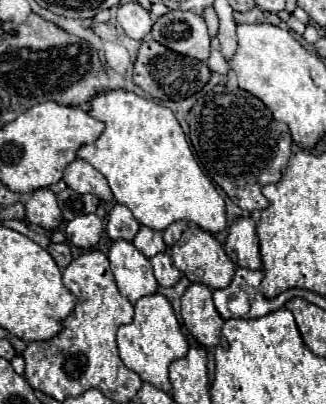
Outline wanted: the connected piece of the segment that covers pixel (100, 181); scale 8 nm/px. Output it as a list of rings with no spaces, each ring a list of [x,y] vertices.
[[[73,160],[71,164],[67,164],[65,172],[63,172],[63,182],[73,188],[79,194],[95,194],[101,200],[113,200],[111,188],[107,186],[107,180],[103,178],[103,174],[99,174],[89,162],[85,160]]]

